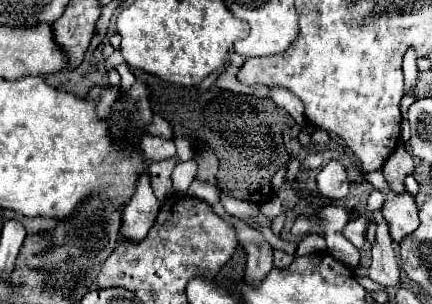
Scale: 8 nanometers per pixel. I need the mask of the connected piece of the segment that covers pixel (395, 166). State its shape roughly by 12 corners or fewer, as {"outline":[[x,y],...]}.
{"outline":[[405,145],[391,153],[383,175],[395,193],[403,193],[403,179],[415,169]]}

